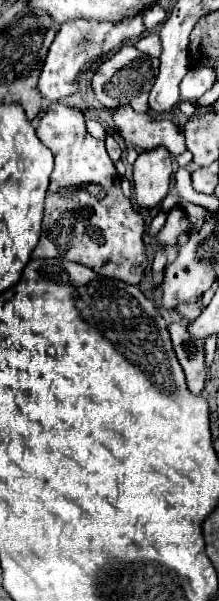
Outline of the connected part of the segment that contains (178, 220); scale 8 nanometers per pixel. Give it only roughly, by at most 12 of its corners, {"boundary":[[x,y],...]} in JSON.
{"boundary":[[176,204],[166,214],[156,246],[174,248],[188,240],[192,224],[184,206]]}

